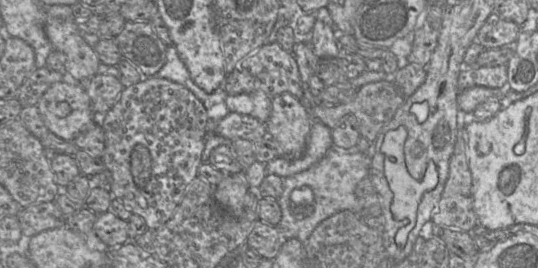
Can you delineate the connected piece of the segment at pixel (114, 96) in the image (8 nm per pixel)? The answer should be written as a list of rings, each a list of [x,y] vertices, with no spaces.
[[[97,73],[84,83],[84,89],[91,100],[93,111],[106,114],[120,99],[124,86],[112,75]]]

